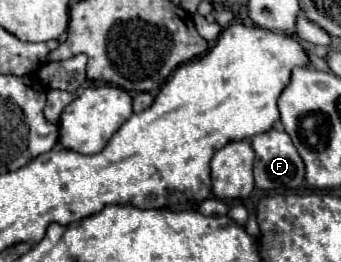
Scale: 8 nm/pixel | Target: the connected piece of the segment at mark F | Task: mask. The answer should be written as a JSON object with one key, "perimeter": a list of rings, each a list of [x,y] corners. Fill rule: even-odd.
{"perimeter":[[[270,129],[266,133],[254,135],[250,141],[256,159],[254,159],[254,183],[258,189],[266,189],[266,191],[292,191],[298,189],[300,183],[304,181],[304,163],[294,147],[294,143],[290,141],[288,133],[284,131],[276,131]]]}

